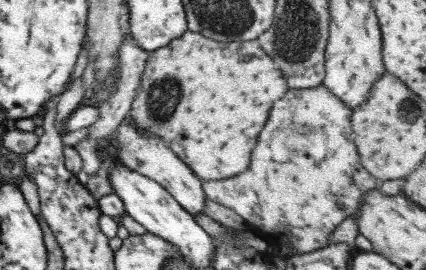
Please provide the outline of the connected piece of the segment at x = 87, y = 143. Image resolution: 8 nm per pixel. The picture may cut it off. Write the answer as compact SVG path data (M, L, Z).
M126 37L119 51L120 65L118 66L118 84L112 91L113 95L102 103L98 110L100 111L100 118L90 127L89 134L75 146L75 149L81 154L83 167L82 170L88 175L94 175L97 173L101 165L99 149L102 144L111 140L116 132L116 127L123 121L123 118L130 113L130 109L133 103L133 98L137 94L137 89L141 85L141 76L144 74L143 70L147 65L150 52L141 49L135 44L133 37Z

